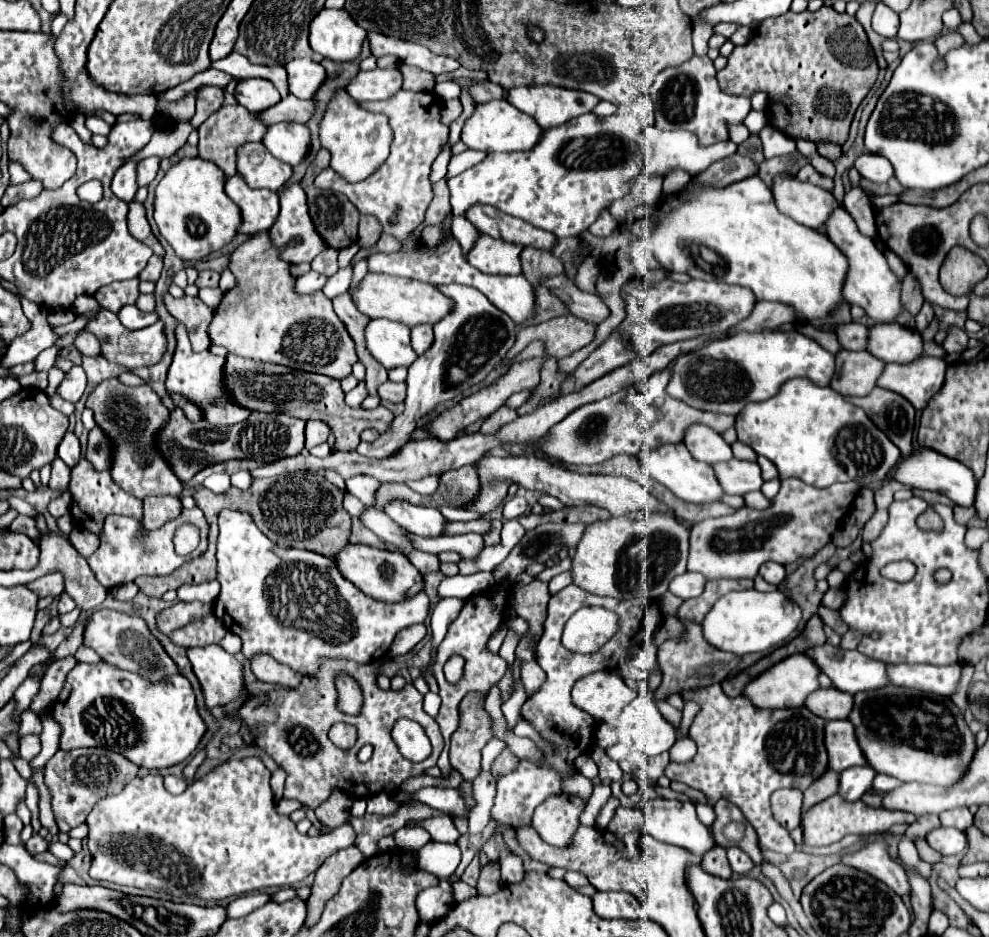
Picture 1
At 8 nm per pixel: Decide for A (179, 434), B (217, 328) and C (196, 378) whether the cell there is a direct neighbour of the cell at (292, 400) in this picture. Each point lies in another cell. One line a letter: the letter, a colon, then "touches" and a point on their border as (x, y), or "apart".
A: touches (280, 411)
B: touches (285, 365)
C: touches (230, 389)

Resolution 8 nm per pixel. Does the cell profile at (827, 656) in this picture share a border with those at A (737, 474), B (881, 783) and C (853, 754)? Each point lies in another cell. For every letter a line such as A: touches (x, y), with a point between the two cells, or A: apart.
A: apart
B: apart
C: apart

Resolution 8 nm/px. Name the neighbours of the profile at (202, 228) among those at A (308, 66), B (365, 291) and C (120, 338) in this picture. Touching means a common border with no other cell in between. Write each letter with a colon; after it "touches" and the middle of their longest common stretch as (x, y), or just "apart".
A: apart
B: apart
C: apart

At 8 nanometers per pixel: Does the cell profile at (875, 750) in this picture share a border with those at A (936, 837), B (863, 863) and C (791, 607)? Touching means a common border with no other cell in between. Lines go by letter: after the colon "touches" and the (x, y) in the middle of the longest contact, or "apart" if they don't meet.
A: apart
B: apart
C: apart

